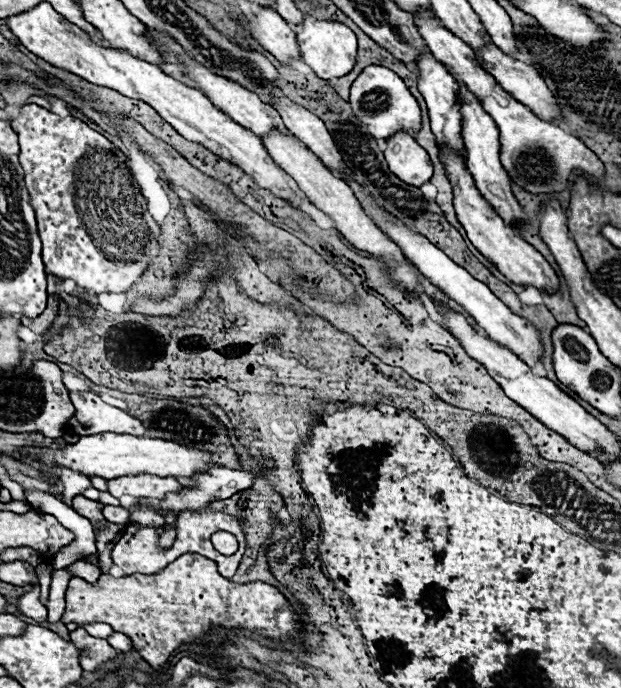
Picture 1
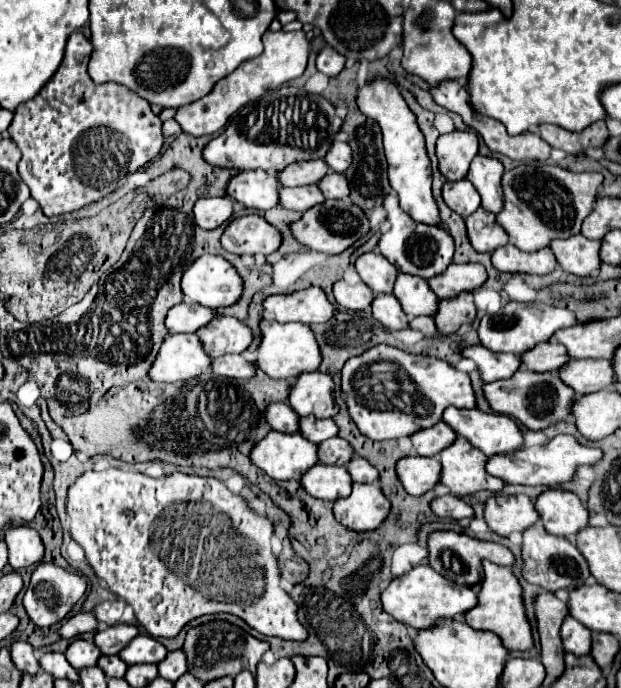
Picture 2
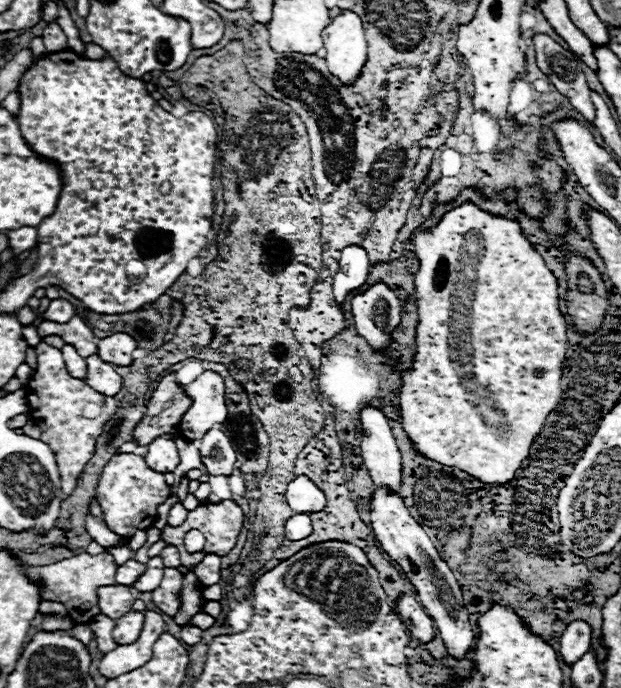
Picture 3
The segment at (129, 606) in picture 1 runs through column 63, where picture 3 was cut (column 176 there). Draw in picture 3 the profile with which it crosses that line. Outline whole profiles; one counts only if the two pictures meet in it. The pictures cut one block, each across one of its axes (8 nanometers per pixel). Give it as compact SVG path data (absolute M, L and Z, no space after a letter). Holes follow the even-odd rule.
M188 572L188 574L184 574L184 580L182 580L182 608L176 614L174 622L186 624L200 610L202 608L200 608L200 586L198 586L198 578L194 576L194 572Z

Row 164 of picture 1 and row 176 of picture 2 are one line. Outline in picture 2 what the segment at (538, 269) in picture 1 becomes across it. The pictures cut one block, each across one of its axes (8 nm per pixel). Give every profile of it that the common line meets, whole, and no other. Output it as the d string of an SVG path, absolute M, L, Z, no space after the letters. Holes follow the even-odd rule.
M450 132L438 138L436 154L440 172L446 180L462 180L468 174L472 158L478 154L478 136L474 132Z

